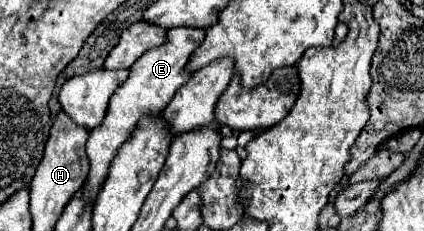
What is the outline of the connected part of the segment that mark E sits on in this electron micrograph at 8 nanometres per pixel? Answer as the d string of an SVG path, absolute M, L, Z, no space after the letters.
M194 27L168 29L166 41L160 47L146 51L130 67L130 77L126 79L126 83L120 85L120 89L110 99L110 107L104 117L104 123L98 125L96 129L92 129L90 137L86 141L86 153L90 157L90 175L84 185L86 201L96 199L96 193L100 191L102 183L106 181L108 167L110 167L110 161L114 159L114 153L130 137L138 119L144 115L158 115L170 103L174 93L192 77L192 73L186 71L186 63L188 63L190 55L194 53L194 49L204 41L204 37L206 37L206 29L194 29Z

